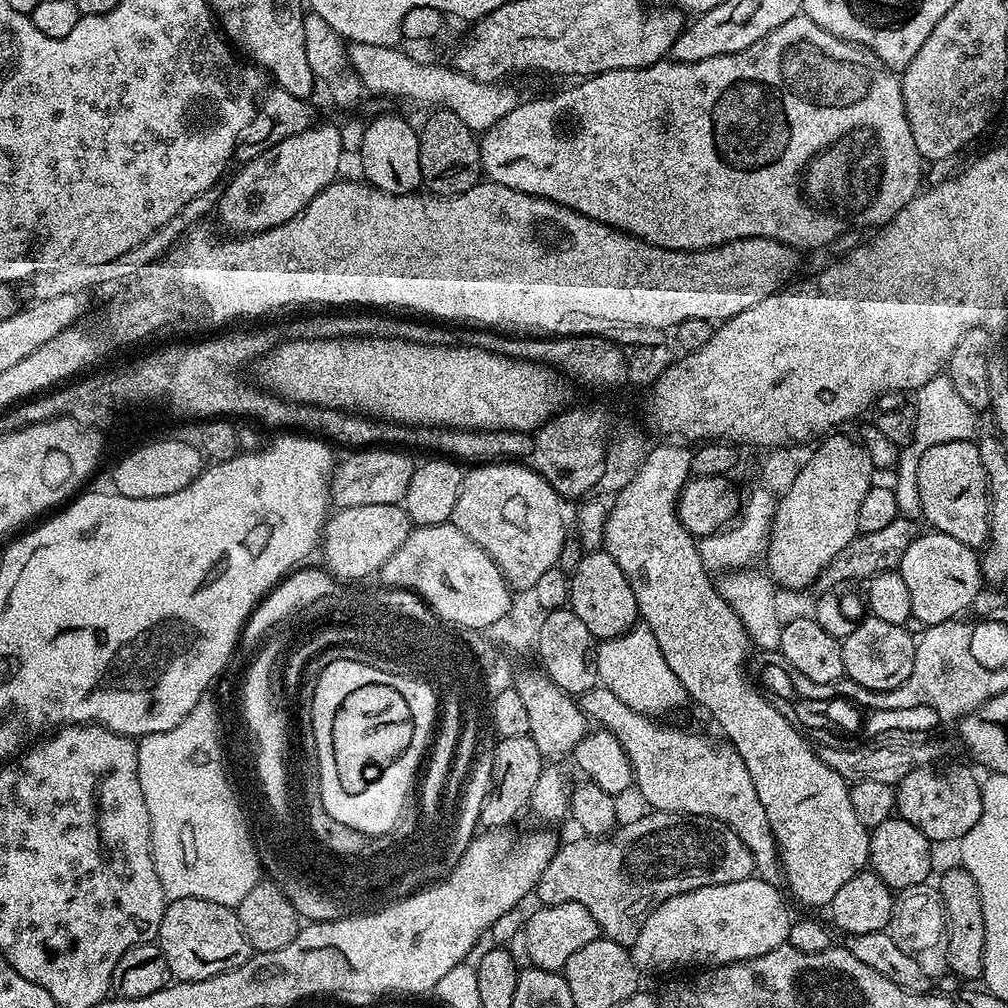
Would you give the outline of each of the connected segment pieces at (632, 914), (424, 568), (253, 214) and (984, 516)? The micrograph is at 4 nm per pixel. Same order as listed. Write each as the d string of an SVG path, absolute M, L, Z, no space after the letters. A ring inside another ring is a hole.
M656 812L653 817L651 820L648 816L640 816L625 828L617 827L610 838L579 838L569 844L561 843L534 889L542 904L574 902L586 906L600 923L607 939L623 941L628 931L631 933L639 929L645 916L670 897L711 884L747 880L755 873L756 863L752 852L736 832L726 831L725 825L707 818L670 812Z
M449 522L447 524L435 524L425 528L416 526L409 531L406 542L394 550L394 554L383 564L378 573L379 579L389 589L404 589L408 592L418 591L423 597L432 600L436 608L447 616L449 620L458 620L461 624L479 625L487 624L500 616L508 607L508 597L514 594L504 575L498 570L487 554L462 530Z
M317 123L302 134L265 147L218 196L220 220L232 234L255 234L281 228L307 208L319 192L337 179L339 156L344 152L336 124Z
M971 440L958 442L942 442L919 453L920 460L915 461L916 477L918 478L918 494L923 519L928 519L933 529L942 534L950 534L950 538L958 538L958 542L969 544L974 549L987 545L988 513L990 497L988 495L988 479L982 466L982 454L979 443Z

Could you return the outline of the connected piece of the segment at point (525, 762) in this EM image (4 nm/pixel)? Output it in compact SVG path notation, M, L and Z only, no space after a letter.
M531 735L523 736L506 736L497 739L494 759L491 761L492 778L490 777L490 791L484 799L484 805L481 808L481 816L479 827L484 830L492 830L488 828L504 828L520 811L527 809L532 802L532 792L538 783L538 778L546 769L546 761L544 755L538 750L538 746L534 746Z

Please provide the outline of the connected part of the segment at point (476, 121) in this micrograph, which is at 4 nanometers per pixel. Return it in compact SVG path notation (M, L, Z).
M353 42L347 47L347 55L348 61L350 62L350 66L355 70L358 77L360 77L361 82L363 84L363 89L367 93L374 93L380 96L392 96L394 98L410 98L416 102L422 102L424 104L436 104L432 106L439 106L445 108L449 112L457 113L458 116L462 119L464 125L466 125L469 129L473 132L485 132L493 127L496 123L498 123L502 117L505 117L506 114L510 112L510 110L516 108L517 104L520 102L520 98L516 96L515 92L510 88L504 88L502 86L498 86L497 83L480 83L476 79L470 78L468 75L462 74L460 71L456 70L455 67L451 65L442 66L440 64L430 64L428 62L418 62L414 60L412 57L398 51L397 47L387 47L387 46L380 46L380 45L370 45L368 43L358 43Z

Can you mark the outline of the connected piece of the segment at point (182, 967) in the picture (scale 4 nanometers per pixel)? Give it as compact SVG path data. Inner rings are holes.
M193 896L171 901L165 907L158 943L169 973L177 981L205 980L223 972L233 972L254 955L233 909Z

